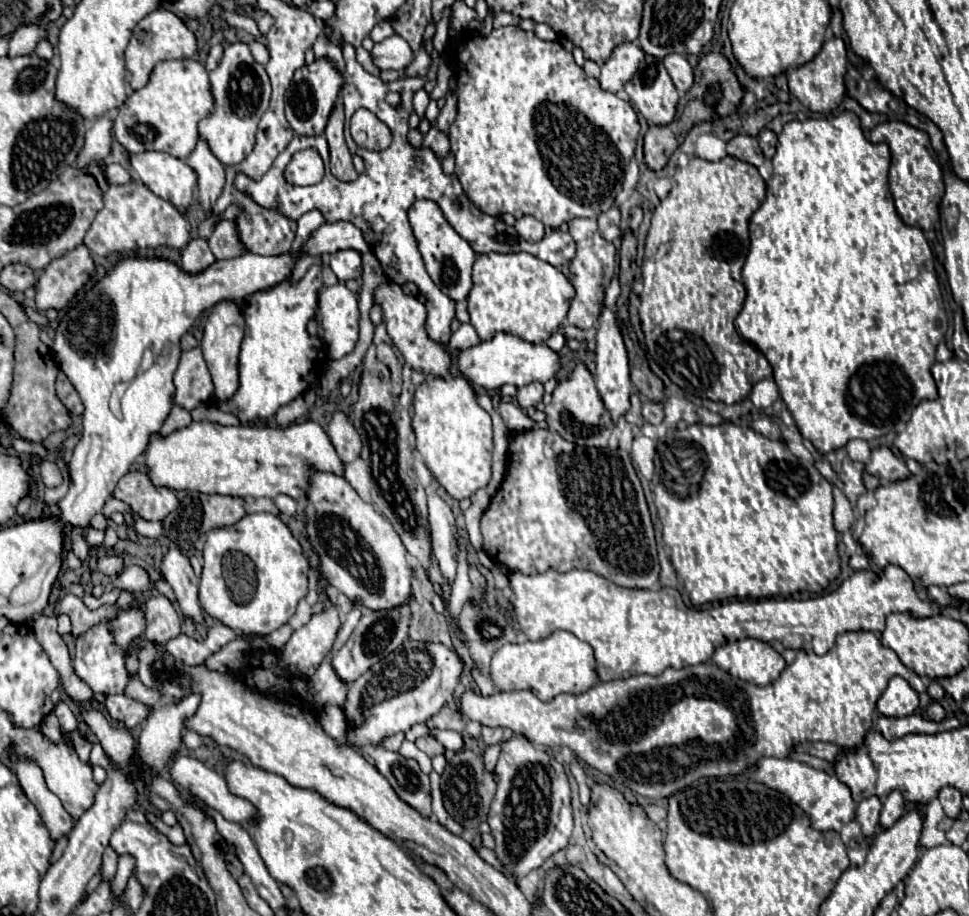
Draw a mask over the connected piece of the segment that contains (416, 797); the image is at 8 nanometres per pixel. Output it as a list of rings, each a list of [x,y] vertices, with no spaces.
[[[365,744],[361,750],[375,760],[377,770],[389,780],[401,800],[419,810],[421,816],[431,816],[429,776],[421,772],[415,760],[403,758],[397,752],[389,752],[379,744]]]

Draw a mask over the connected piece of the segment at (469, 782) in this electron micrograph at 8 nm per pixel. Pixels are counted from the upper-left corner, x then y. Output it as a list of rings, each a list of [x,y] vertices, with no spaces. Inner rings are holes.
[[[457,750],[453,752],[453,758],[447,758],[447,766],[441,774],[441,790],[443,790],[443,802],[449,816],[459,822],[467,830],[477,830],[479,822],[487,820],[487,812],[491,806],[491,800],[495,796],[497,780],[495,774],[489,772],[483,764],[483,756],[473,750]]]

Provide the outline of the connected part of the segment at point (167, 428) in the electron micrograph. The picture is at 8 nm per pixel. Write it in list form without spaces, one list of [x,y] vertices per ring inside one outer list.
[[[177,404],[171,408],[167,420],[163,422],[163,428],[161,428],[161,434],[171,434],[173,430],[177,428],[183,428],[191,422],[191,414],[185,410],[185,408],[179,408]]]

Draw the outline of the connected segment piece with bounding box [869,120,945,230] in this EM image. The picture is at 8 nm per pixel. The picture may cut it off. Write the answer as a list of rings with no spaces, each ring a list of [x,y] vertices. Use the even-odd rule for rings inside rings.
[[[885,122],[871,130],[871,142],[885,142],[891,150],[891,170],[889,170],[889,188],[895,200],[895,208],[901,220],[909,226],[917,226],[921,230],[931,230],[933,224],[939,222],[939,200],[943,196],[943,172],[939,166],[937,156],[931,150],[929,136],[913,128],[905,122]]]

